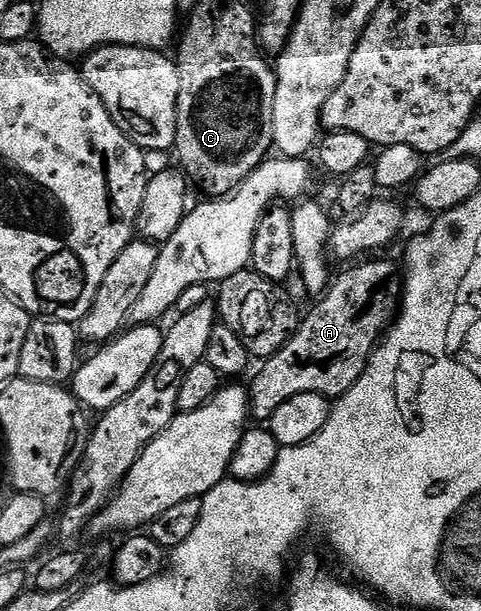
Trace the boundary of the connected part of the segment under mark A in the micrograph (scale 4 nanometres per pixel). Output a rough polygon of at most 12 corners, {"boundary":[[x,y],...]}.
{"boundary":[[360,262],[248,388],[253,421],[346,394],[392,327],[401,269]]}

